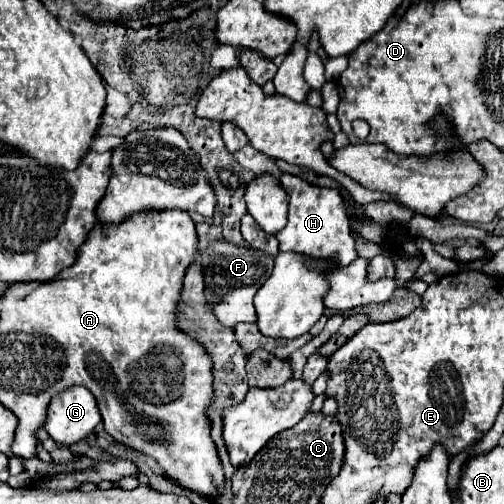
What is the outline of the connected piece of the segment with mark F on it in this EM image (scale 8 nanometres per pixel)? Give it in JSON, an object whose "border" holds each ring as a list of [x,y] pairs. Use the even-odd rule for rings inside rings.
{"border":[[[222,237],[202,251],[202,267],[204,267],[204,295],[208,305],[212,305],[214,317],[224,327],[234,327],[236,323],[254,323],[256,313],[248,309],[254,307],[252,299],[256,291],[264,285],[264,281],[272,273],[272,257],[250,247],[236,247]]]}

